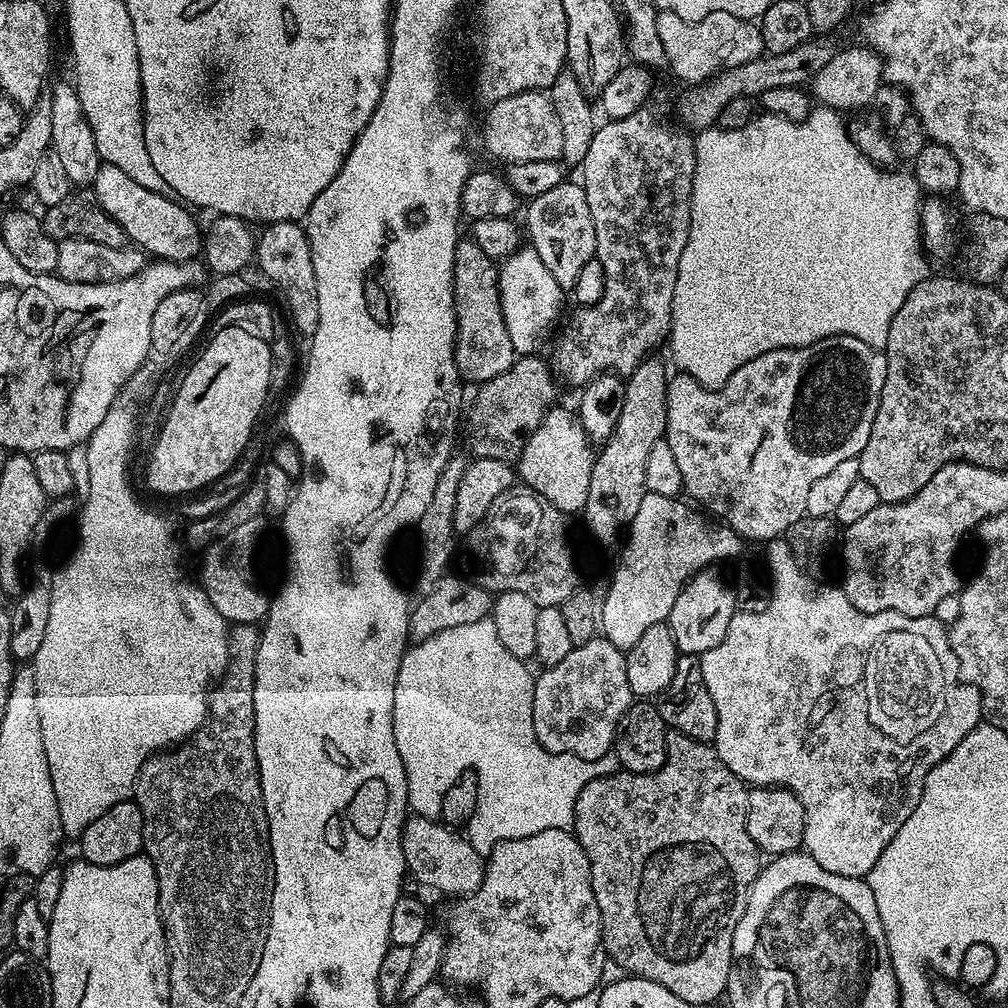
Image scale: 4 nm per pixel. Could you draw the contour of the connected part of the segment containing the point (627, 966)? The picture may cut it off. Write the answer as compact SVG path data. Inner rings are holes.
M669 731L666 750L666 762L656 772L635 776L632 772L616 770L609 775L586 782L586 786L582 786L582 794L578 794L574 835L590 862L592 889L600 911L602 948L607 959L618 965L625 973L666 986L666 990L670 990L670 994L678 994L682 1002L694 1002L697 1006L704 1006L714 1003L719 996L721 999L728 991L728 979L732 973L734 930L746 910L748 891L752 889L752 884L762 867L762 853L746 830L749 785L738 779L724 765L722 758L718 758L715 747L712 744L698 742L681 732Z

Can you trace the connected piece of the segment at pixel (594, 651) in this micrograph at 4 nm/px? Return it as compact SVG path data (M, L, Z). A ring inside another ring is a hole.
M597 636L590 642L579 644L573 647L570 654L566 654L566 657L562 658L562 661L549 665L540 676L537 675L535 682L533 683L532 692L532 721L534 722L534 734L538 738L538 742L543 748L550 753L570 753L572 756L578 756L584 760L585 763L597 763L604 758L604 754L613 749L615 745L617 727L619 726L621 719L623 718L626 710L634 702L632 691L630 690L630 684L627 681L626 675L626 654L623 649L614 646L612 642L603 636Z

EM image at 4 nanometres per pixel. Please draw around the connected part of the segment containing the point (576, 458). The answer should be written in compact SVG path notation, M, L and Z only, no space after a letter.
M550 407L541 424L528 436L518 459L518 476L536 495L560 512L580 514L586 506L586 494L590 494L594 444L584 433L579 415L573 409L571 412L558 407Z

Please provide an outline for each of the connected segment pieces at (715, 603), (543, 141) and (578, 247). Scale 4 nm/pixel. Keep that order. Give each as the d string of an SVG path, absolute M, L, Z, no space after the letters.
M705 568L688 580L683 590L679 592L678 598L675 599L674 607L668 615L666 621L671 632L674 634L674 640L677 651L683 655L704 655L706 650L712 650L726 636L726 630L729 629L730 619L736 612L736 594L733 585L722 578L716 568Z
M547 91L516 93L493 103L488 110L484 116L484 148L494 159L504 160L505 165L561 159L562 125Z
M565 182L554 186L554 190L549 190L547 194L538 194L538 198L527 201L528 207L528 228L526 224L526 236L530 239L530 246L546 262L546 270L554 274L558 286L565 290L571 290L574 282L578 282L578 273L582 271L582 266L586 262L593 260L596 254L596 227L594 218L590 218L590 206L586 206L586 194L579 183L571 184Z

